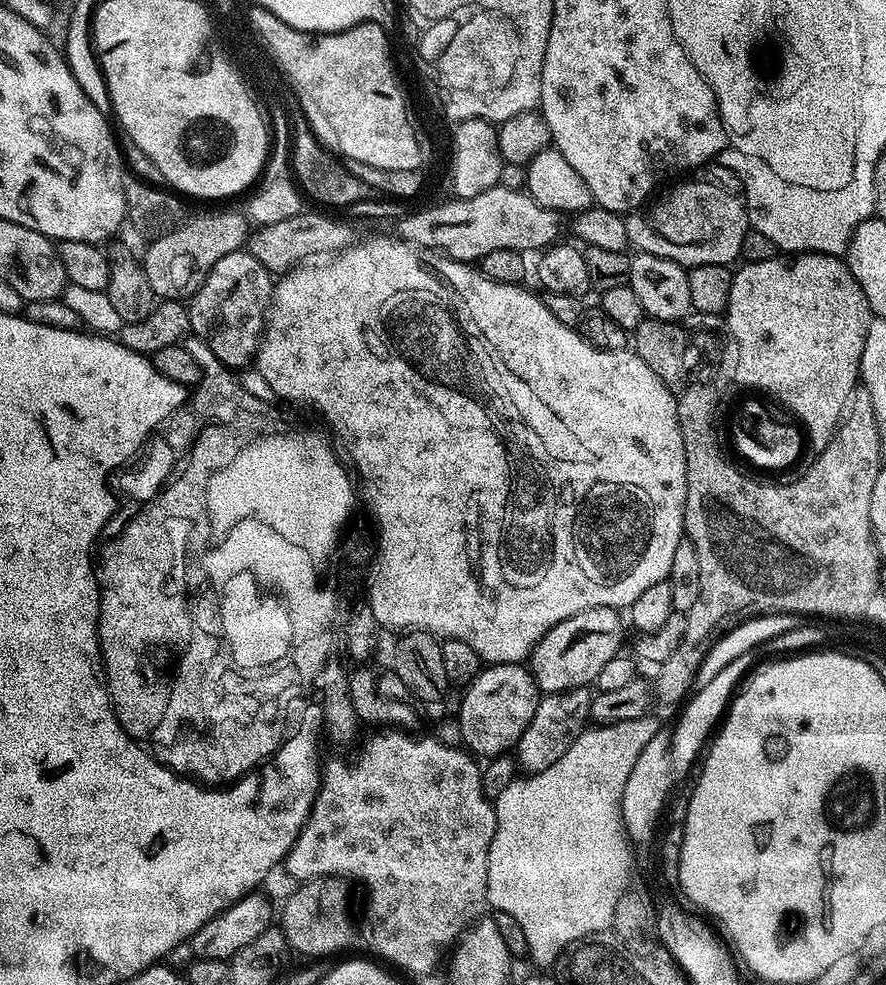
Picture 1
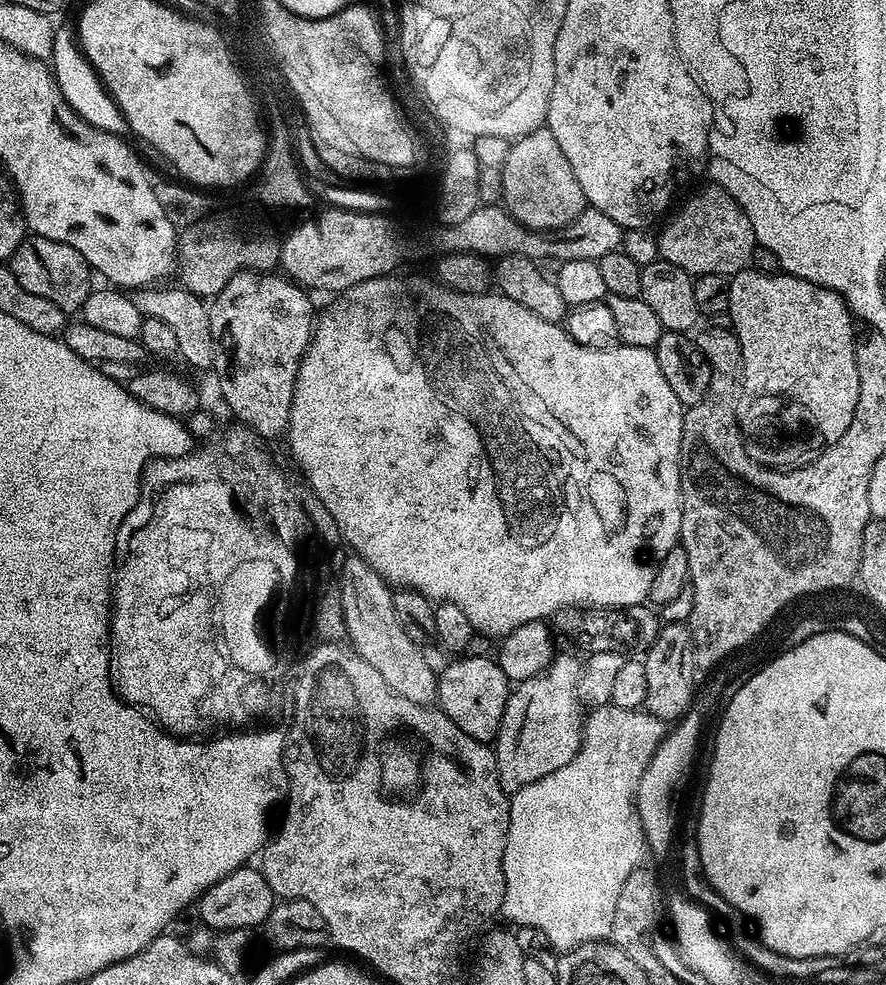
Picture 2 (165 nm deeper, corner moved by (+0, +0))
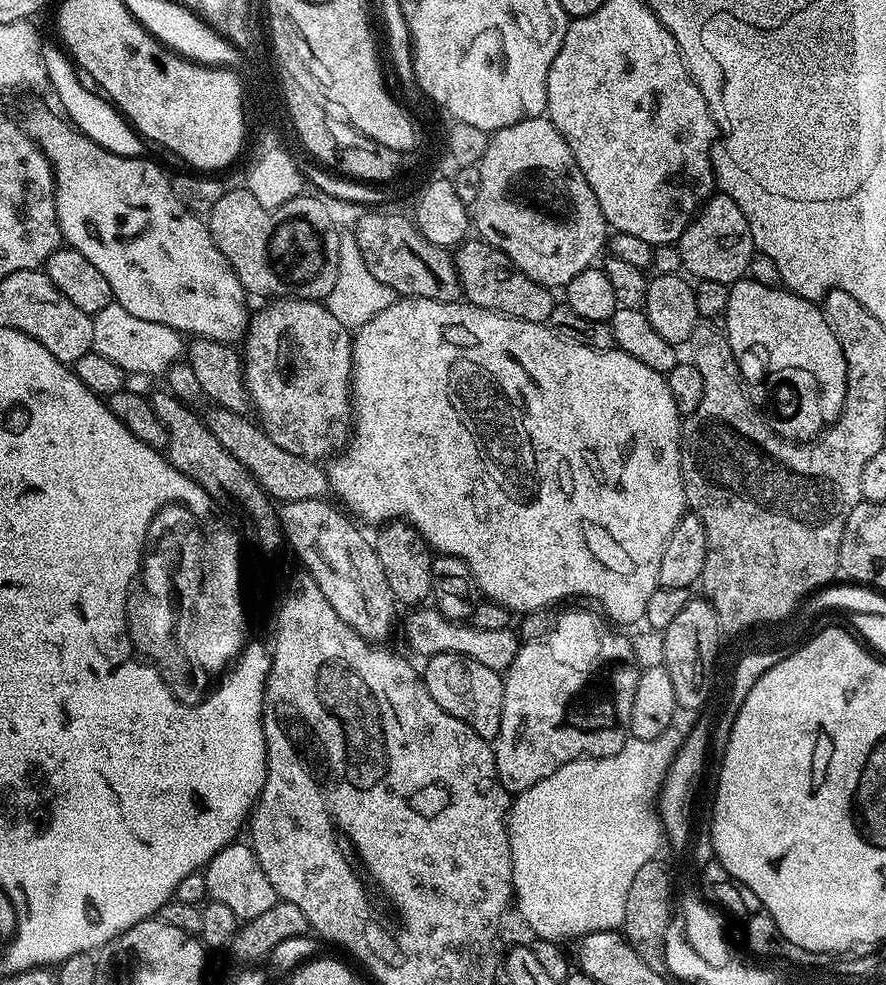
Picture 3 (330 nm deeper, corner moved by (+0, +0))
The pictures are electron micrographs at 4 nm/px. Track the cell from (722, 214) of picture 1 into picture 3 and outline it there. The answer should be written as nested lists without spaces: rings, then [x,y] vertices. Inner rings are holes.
[[[723,194],[713,195],[688,223],[680,236],[678,247],[684,263],[683,271],[689,277],[731,286],[745,279],[750,266],[754,251],[750,222],[746,222],[746,214],[738,210],[738,202],[734,202],[734,198]]]

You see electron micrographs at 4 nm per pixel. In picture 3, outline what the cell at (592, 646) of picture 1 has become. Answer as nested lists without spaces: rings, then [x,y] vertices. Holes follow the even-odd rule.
[[[416,606],[409,612],[412,613],[404,620],[404,636],[408,639],[409,646],[421,658],[453,652],[466,658],[474,658],[474,662],[482,662],[482,666],[490,666],[490,670],[501,674],[507,672],[510,662],[514,662],[518,636],[511,627],[484,629],[476,627],[471,622],[453,622],[432,606]]]

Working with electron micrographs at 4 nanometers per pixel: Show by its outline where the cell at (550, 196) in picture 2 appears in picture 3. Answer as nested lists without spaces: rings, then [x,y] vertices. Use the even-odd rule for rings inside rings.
[[[547,115],[519,120],[514,122],[514,126],[491,133],[479,167],[481,185],[478,186],[476,203],[470,208],[475,235],[502,250],[502,254],[506,254],[506,258],[526,274],[526,278],[534,278],[534,282],[542,286],[560,290],[570,282],[570,278],[597,263],[596,255],[605,251],[610,236],[608,223],[566,138],[562,138]]]

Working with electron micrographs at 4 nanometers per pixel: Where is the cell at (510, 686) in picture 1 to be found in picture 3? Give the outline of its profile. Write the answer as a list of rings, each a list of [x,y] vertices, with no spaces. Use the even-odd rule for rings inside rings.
[[[453,652],[434,654],[427,657],[425,664],[428,665],[422,668],[422,679],[426,690],[430,690],[430,698],[434,698],[446,714],[466,722],[466,726],[470,726],[470,730],[477,732],[483,740],[495,741],[502,726],[503,675],[490,670],[490,666],[482,666],[482,662],[474,662],[474,658]]]

